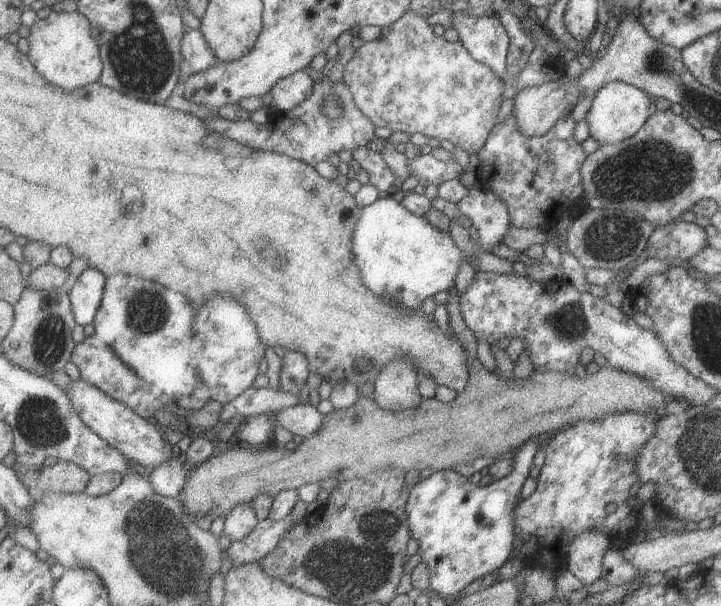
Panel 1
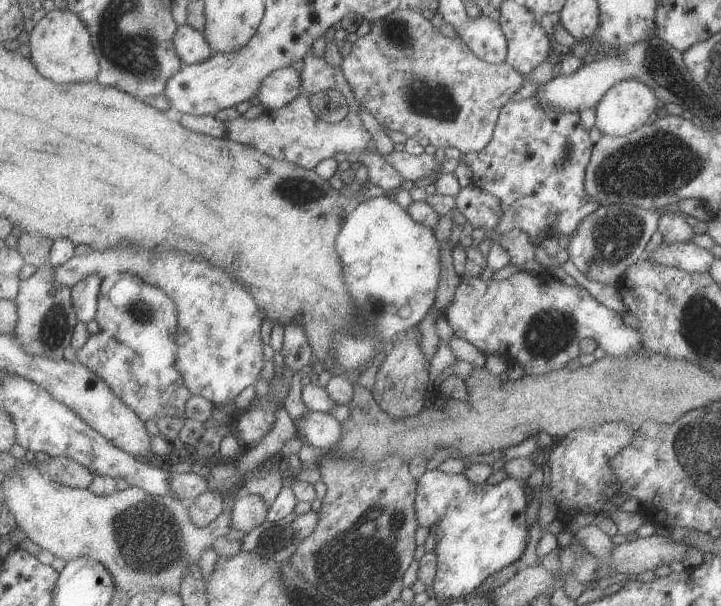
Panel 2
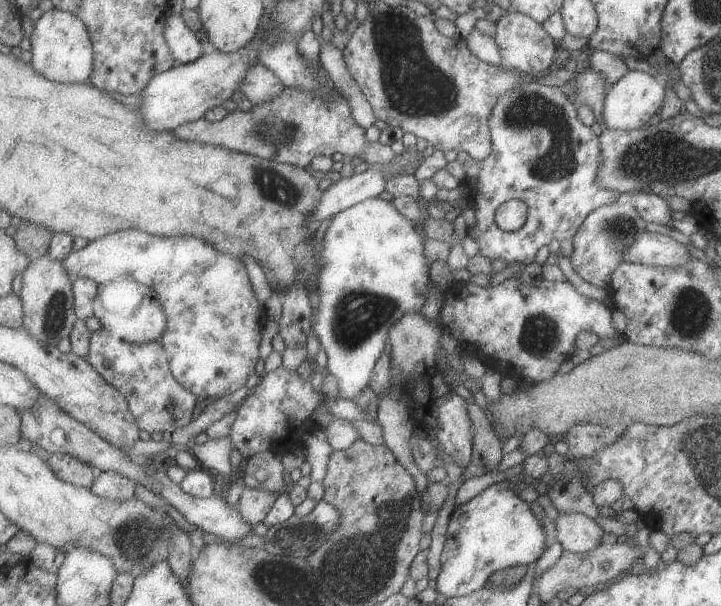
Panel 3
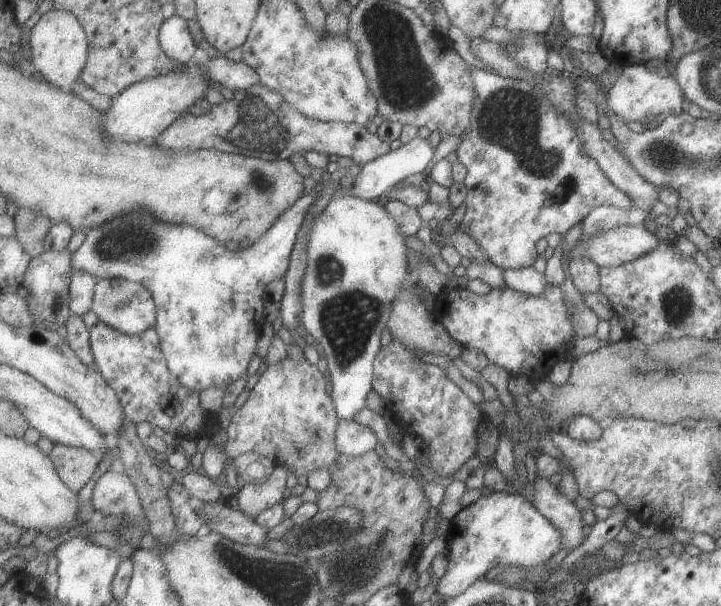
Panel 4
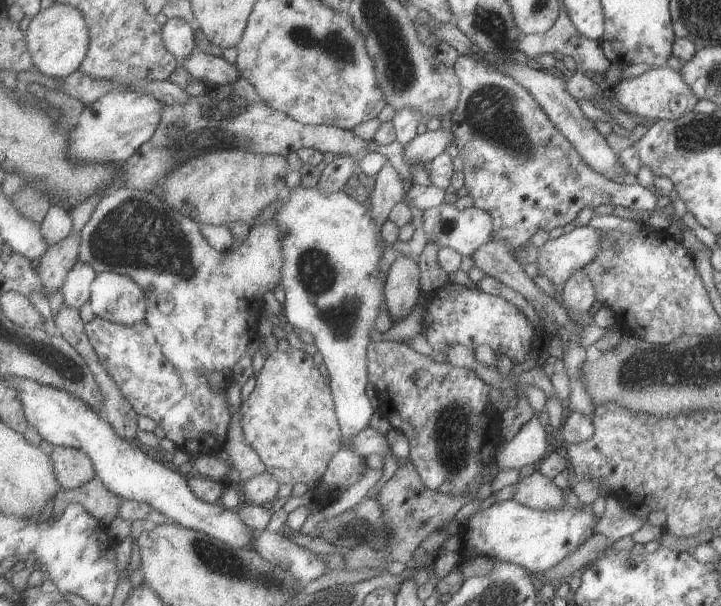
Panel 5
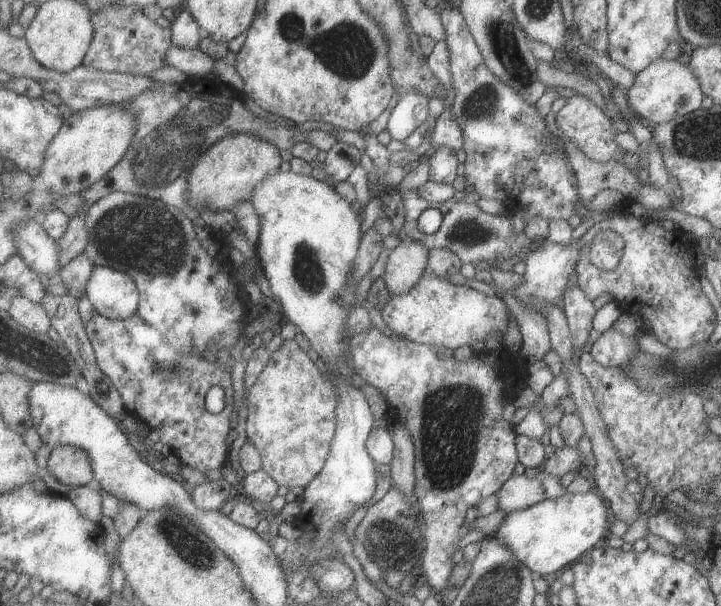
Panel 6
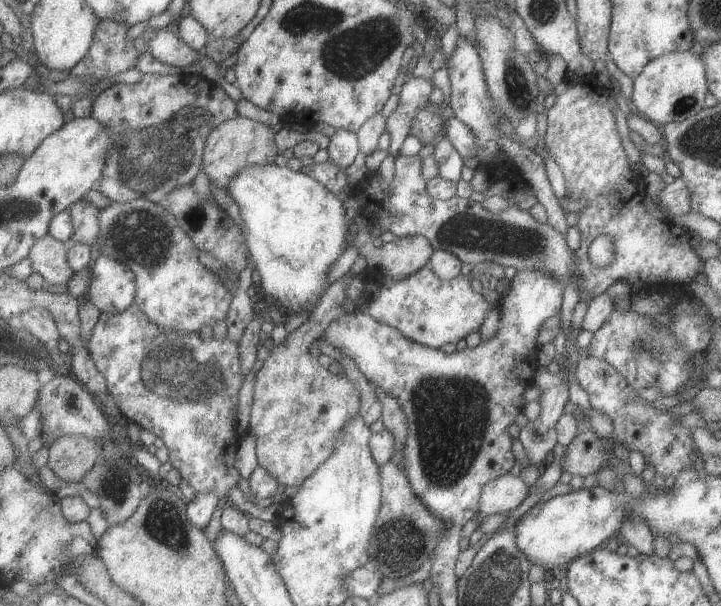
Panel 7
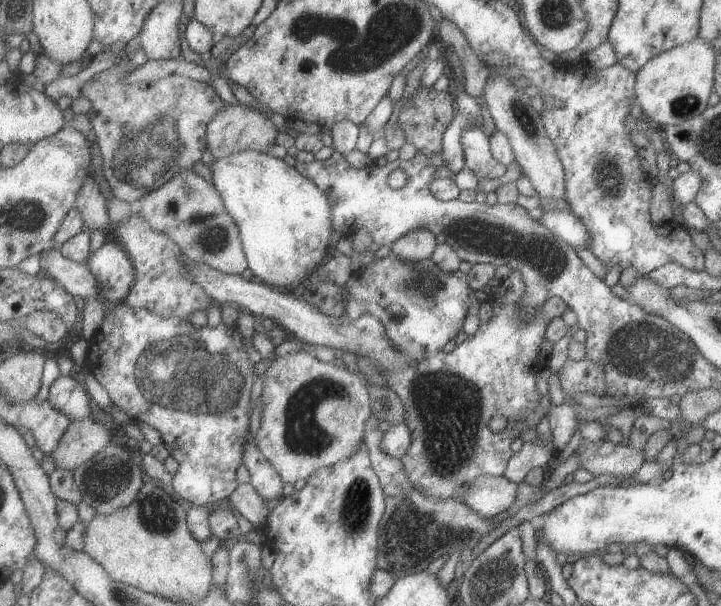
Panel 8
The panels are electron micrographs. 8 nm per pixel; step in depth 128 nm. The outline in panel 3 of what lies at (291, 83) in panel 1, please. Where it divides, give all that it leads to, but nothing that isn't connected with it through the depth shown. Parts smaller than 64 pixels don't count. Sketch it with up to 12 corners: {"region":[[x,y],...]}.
{"region":[[259,63],[239,90],[252,104],[278,97],[281,77]]}

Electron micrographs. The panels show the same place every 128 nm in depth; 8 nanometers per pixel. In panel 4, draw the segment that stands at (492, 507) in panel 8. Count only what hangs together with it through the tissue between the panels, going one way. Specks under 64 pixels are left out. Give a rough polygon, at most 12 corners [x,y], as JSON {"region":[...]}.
{"region":[[538,477],[532,505],[560,532],[569,551],[584,539],[579,508]]}

